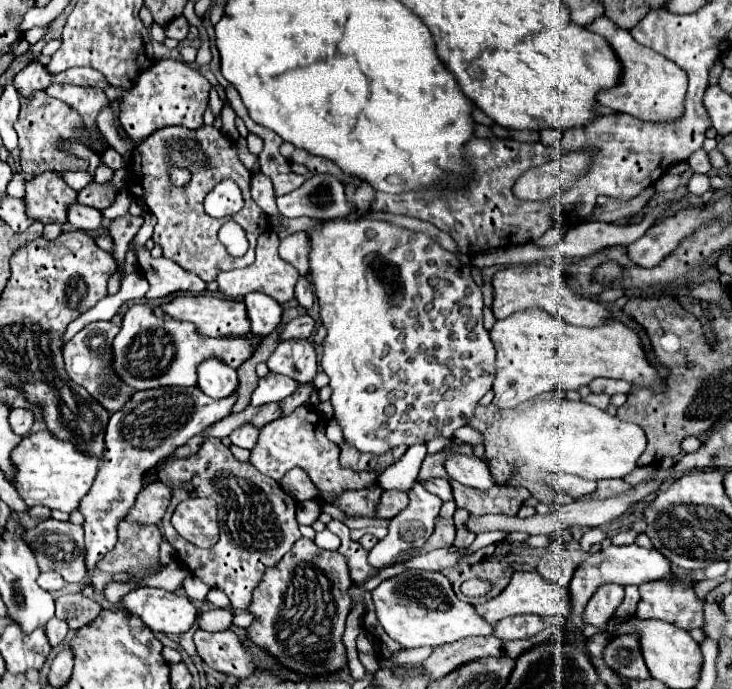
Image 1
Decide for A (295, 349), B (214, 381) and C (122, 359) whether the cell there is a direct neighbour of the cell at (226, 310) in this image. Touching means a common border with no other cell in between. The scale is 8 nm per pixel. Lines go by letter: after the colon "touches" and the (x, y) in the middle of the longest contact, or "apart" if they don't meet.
A: apart
B: apart
C: touches (195, 328)

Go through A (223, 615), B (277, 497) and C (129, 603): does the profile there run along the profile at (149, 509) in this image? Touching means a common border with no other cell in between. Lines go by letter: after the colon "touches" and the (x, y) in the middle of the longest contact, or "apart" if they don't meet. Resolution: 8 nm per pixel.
A: apart
B: touches (170, 497)
C: apart

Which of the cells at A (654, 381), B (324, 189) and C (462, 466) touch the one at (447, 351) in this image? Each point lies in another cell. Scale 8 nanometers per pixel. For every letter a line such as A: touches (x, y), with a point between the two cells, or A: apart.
A: touches (495, 358)
B: touches (332, 219)
C: apart

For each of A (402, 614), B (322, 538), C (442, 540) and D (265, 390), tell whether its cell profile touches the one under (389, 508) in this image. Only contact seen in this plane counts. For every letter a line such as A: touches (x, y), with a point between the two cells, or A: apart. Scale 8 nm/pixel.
A: apart
B: apart
C: apart
D: apart

